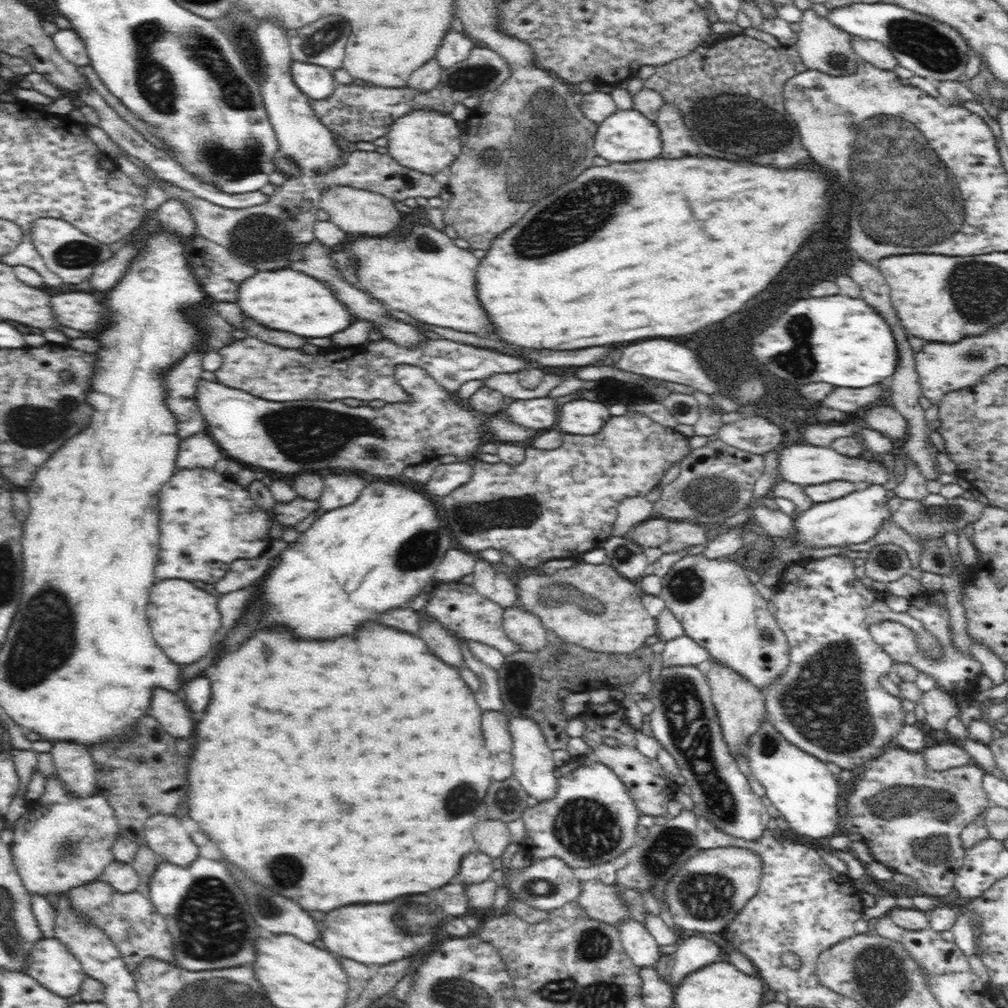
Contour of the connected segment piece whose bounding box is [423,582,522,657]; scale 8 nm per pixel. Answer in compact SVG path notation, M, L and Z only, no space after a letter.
M458 582L435 587L423 612L432 620L439 621L439 624L444 625L446 630L449 630L458 639L482 642L484 645L494 647L505 657L522 652L521 648L502 629L504 609L489 598L483 597L472 585L468 586L468 584Z

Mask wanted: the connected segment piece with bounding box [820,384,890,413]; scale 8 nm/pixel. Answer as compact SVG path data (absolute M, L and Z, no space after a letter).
M874 384L866 388L836 388L820 403L843 413L854 413L860 406L865 407L880 400L884 397L884 393L889 391L889 386L886 388L882 384Z

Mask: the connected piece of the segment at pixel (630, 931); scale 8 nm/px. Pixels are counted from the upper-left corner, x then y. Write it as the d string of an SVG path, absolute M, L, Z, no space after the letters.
M632 918L616 925L621 943L631 961L637 966L654 966L660 960L659 944L644 924Z

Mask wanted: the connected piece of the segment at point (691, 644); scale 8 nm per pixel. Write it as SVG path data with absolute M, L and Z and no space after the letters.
M682 634L682 636L676 636L672 640L665 641L663 659L664 667L672 667L673 665L696 666L701 662L711 660L711 657L698 642L686 634Z

